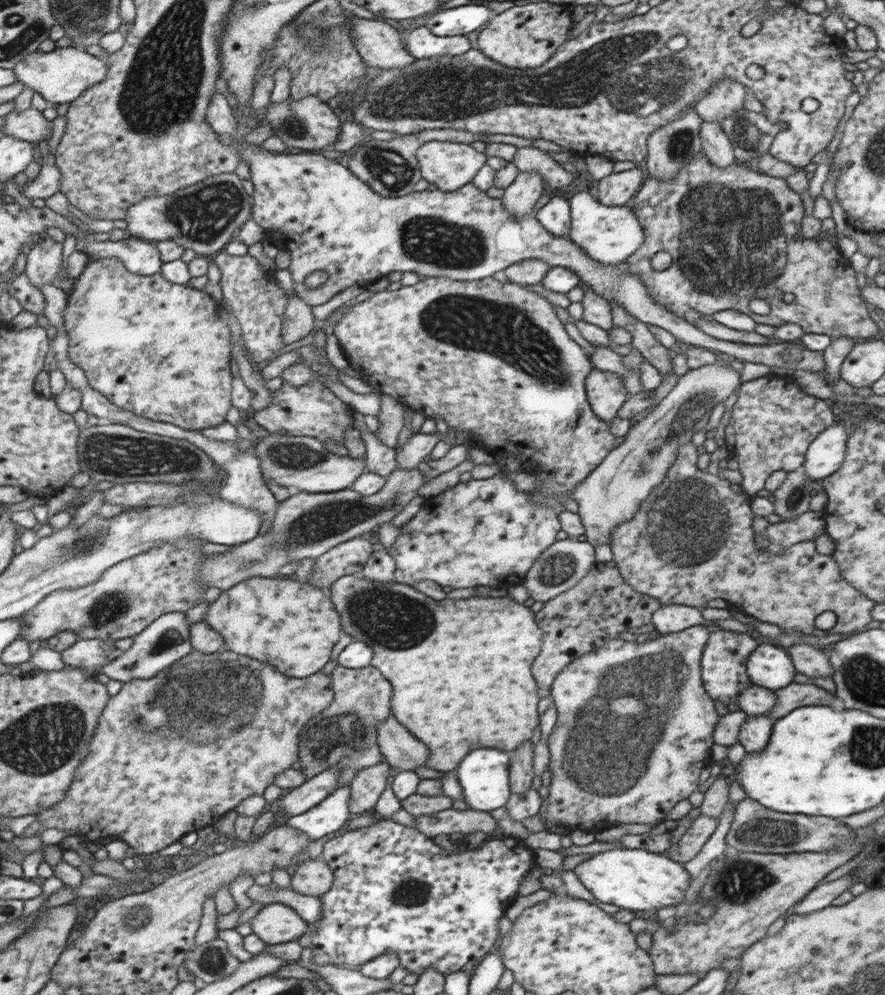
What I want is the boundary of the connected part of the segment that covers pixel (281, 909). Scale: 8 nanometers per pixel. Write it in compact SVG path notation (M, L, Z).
M267 904L249 922L252 932L266 945L303 940L312 930L312 925L286 904Z

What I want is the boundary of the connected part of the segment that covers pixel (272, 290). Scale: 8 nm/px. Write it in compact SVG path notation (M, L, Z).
M221 251L215 254L213 262L221 272L223 298L240 323L243 346L251 362L256 364L268 358L271 362L286 345L282 342L282 327L290 296L280 288L276 278L274 279L274 271L265 271L258 260L248 254L230 256Z

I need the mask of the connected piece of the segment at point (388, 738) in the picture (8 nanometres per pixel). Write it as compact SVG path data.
M389 716L377 725L377 744L384 761L399 771L414 771L418 766L426 766L428 748L416 740L398 720Z

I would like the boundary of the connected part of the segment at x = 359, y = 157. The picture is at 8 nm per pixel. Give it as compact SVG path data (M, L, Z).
M442 128L436 130L422 130L421 132L406 135L406 138L394 138L392 140L373 140L368 138L364 143L358 145L351 153L347 168L353 176L362 180L370 186L374 192L385 197L399 197L414 191L416 184L421 180L421 171L418 169L416 154L417 151L428 142L441 141L446 143L465 143L470 145L475 141L495 144L512 144L516 148L533 147L531 139L522 137L494 134L483 138L478 134L455 130L452 128Z

